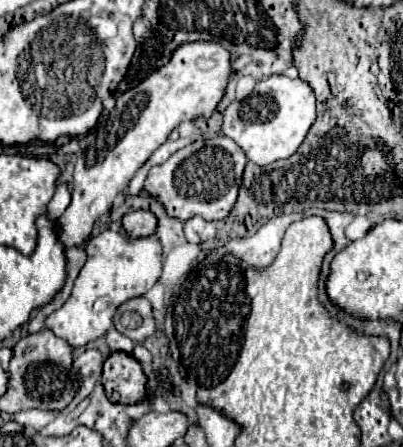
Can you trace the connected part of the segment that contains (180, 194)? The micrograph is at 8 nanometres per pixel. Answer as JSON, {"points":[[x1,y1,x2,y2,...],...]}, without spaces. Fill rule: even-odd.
{"points":[[229,137,195,141,173,153,165,163,153,167,145,181,143,193,155,195,167,207,167,213,181,221,195,215,201,215,207,221,225,219,235,205,245,163,245,153]]}

